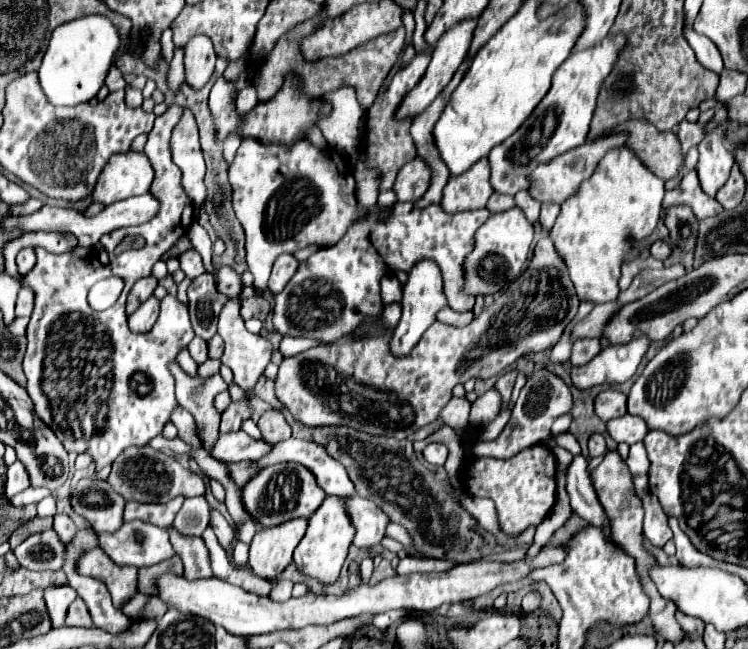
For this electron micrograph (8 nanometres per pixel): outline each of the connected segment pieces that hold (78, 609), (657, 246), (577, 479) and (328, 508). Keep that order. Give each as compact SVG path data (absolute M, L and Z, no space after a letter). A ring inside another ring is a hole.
M79 597L69 607L65 625L73 625L73 627L93 627L91 615L87 613L87 605L83 605L83 601L79 601Z
M655 241L655 243L651 245L651 255L653 255L655 259L659 259L659 261L665 261L665 259L669 257L669 253L671 253L671 245L665 243L665 241Z
M577 455L569 465L567 493L571 497L571 507L579 517L583 517L593 525L603 525L609 533L609 519L601 503L597 501L595 489L591 485L591 477L587 473L587 459L583 455Z
M327 497L323 501L323 505L319 505L319 509L311 515L307 533L293 553L295 565L305 575L315 577L323 583L335 583L335 579L343 567L343 561L347 557L347 551L353 543L353 537L355 537L355 527L353 527L351 517L347 515L345 501L347 501L345 497Z

